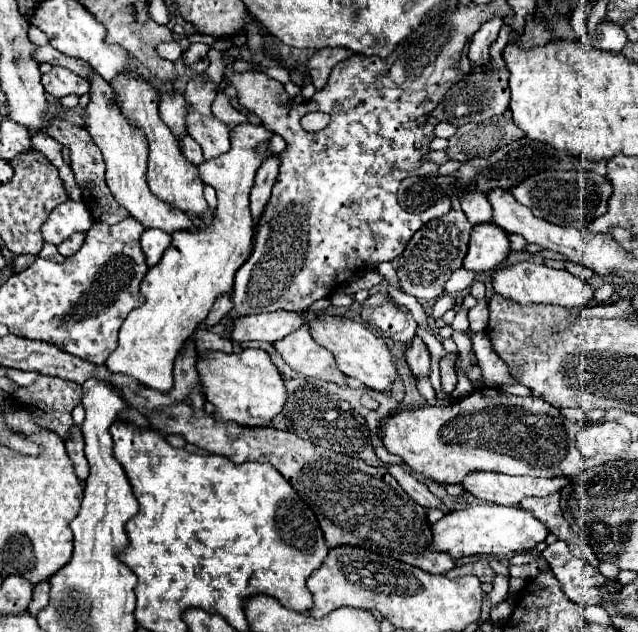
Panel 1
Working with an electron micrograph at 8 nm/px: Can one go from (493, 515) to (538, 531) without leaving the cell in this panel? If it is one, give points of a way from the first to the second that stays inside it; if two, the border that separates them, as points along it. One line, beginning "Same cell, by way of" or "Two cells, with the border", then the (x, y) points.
Same cell, by way of (527, 530)

